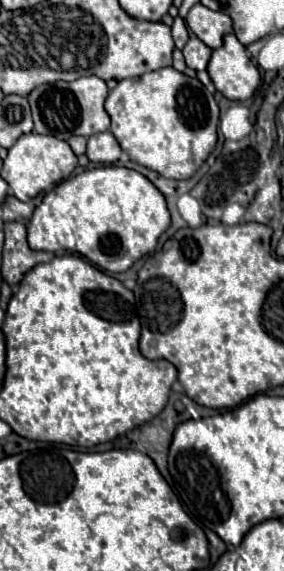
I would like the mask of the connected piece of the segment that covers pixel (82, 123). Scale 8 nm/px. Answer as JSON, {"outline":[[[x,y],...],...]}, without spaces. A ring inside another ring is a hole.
{"outline":[[[83,76],[75,82],[53,82],[35,88],[27,100],[31,104],[31,114],[37,134],[55,136],[59,140],[69,140],[71,136],[93,136],[109,130],[109,116],[103,110],[107,98],[107,84],[97,76]]]}

